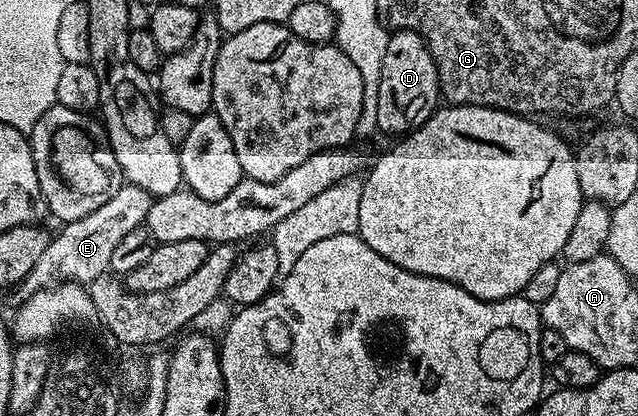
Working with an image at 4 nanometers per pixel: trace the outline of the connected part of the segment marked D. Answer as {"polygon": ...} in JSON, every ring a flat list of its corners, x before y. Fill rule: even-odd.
{"polygon":[[408,29,394,30,387,41,379,84,378,132,386,131,392,137,408,135,432,117,439,107,437,99,441,98,437,62,425,42,425,36]]}

